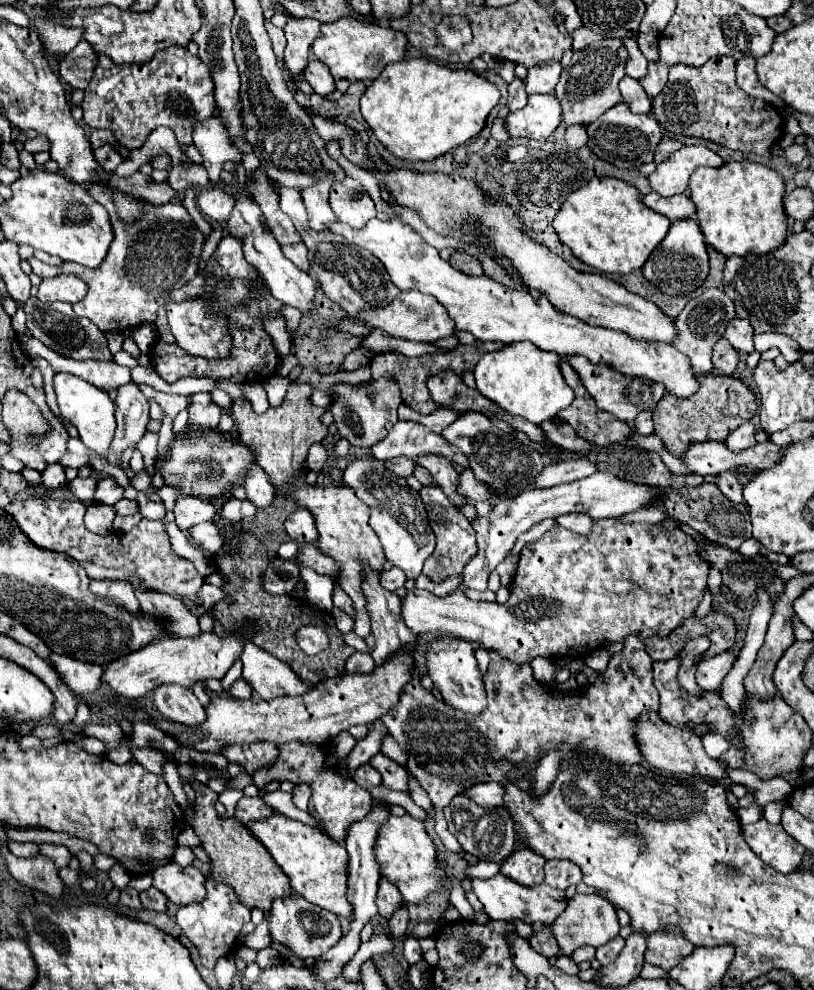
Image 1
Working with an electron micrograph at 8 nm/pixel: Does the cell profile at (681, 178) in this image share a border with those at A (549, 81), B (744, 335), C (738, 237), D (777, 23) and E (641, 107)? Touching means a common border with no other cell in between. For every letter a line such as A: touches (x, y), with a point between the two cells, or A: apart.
A: apart
B: apart
C: touches (702, 166)
D: apart
E: apart

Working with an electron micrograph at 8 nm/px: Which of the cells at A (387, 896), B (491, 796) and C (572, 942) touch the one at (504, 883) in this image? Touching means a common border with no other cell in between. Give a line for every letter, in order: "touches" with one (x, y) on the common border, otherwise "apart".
A: apart
B: apart
C: touches (558, 913)

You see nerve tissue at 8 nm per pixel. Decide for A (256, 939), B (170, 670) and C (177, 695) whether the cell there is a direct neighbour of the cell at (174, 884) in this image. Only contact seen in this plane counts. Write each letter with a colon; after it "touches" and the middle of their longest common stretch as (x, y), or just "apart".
A: apart
B: apart
C: apart

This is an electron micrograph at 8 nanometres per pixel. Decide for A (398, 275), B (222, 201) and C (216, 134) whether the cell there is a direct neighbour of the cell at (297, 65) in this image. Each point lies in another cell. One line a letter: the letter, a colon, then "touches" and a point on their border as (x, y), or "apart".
A: apart
B: apart
C: apart

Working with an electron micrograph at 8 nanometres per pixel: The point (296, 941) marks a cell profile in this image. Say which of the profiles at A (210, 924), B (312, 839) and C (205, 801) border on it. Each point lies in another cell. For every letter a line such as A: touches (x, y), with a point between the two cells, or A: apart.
A: apart
B: touches (316, 905)
C: touches (280, 897)

